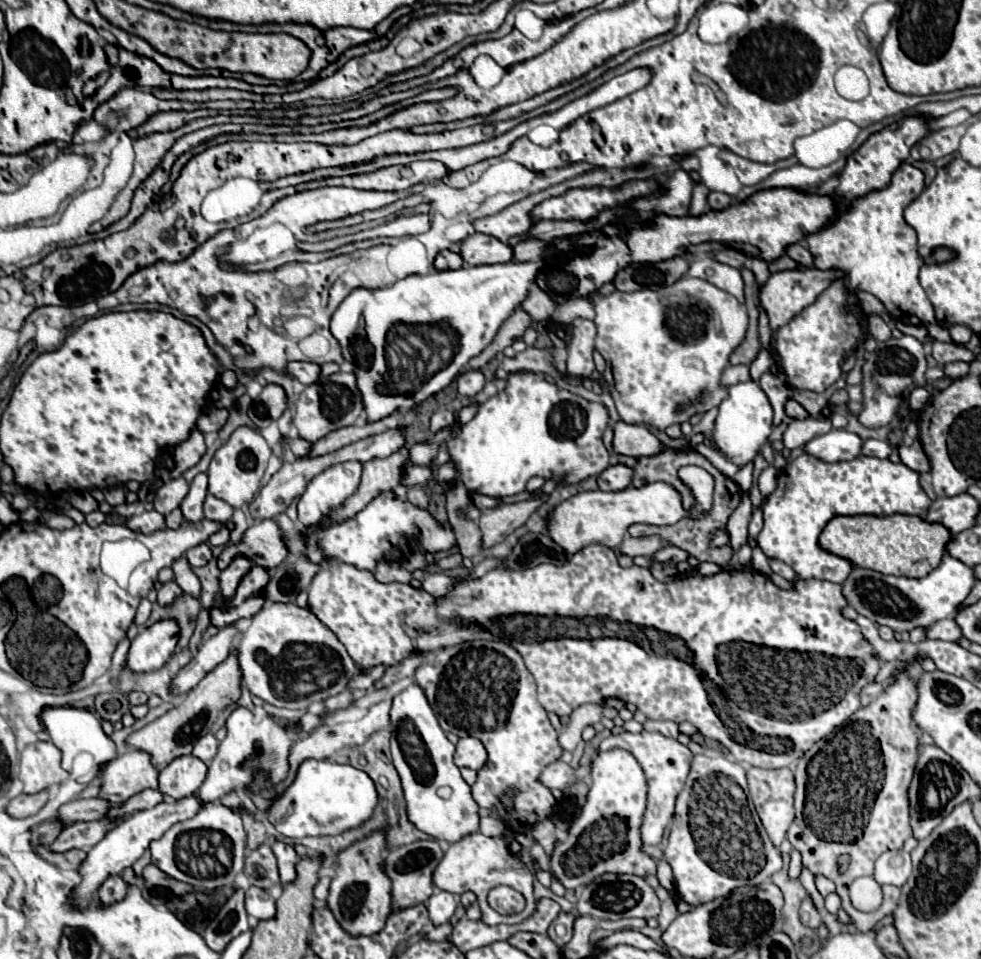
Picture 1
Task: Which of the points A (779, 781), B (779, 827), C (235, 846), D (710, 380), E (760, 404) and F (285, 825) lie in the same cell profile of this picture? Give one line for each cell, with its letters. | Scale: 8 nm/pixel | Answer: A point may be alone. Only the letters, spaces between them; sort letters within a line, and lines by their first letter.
A B
C
D
E
F

